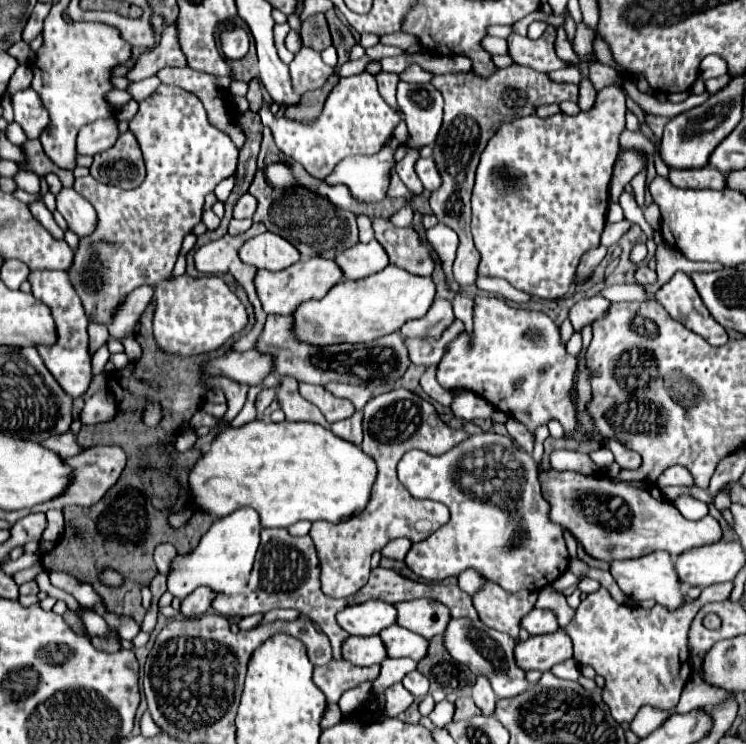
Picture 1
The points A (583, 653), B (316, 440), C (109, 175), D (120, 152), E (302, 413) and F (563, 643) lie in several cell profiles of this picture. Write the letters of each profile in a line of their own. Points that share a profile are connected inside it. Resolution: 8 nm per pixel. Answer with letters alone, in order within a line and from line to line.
A
B
C D
E
F

